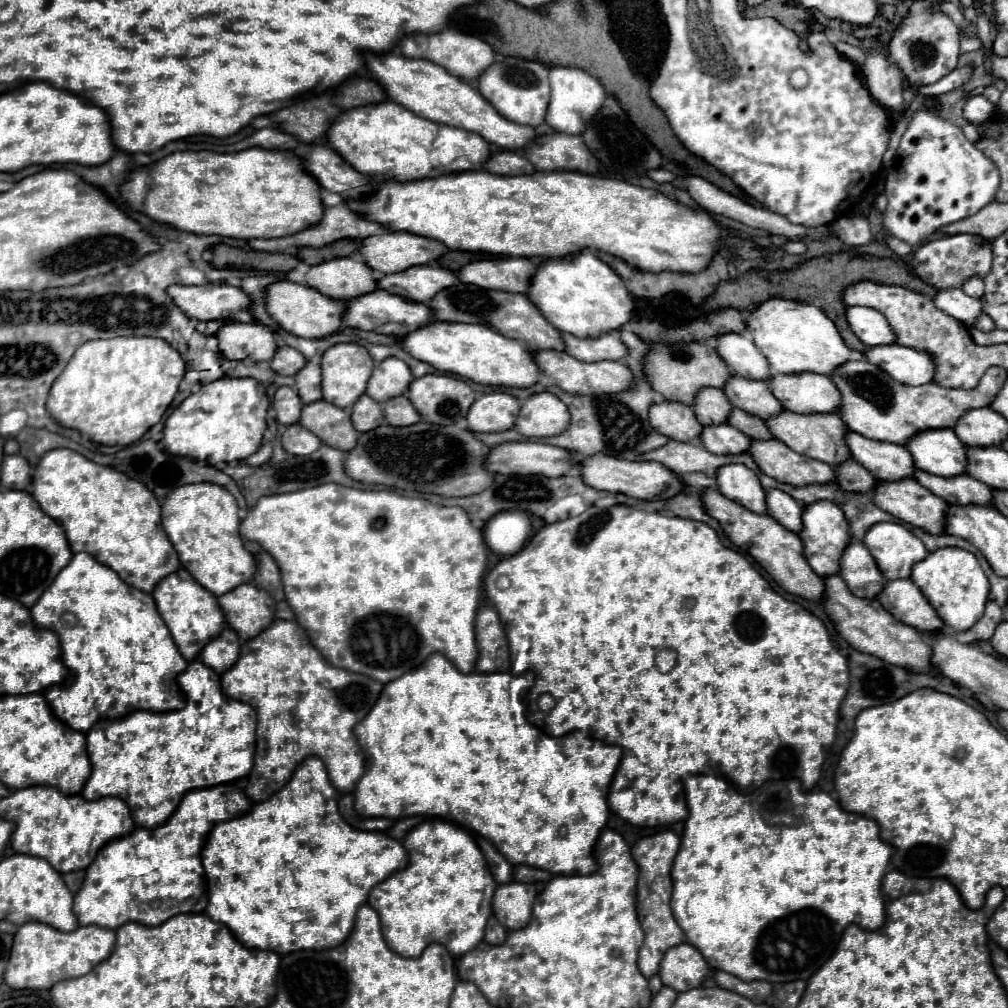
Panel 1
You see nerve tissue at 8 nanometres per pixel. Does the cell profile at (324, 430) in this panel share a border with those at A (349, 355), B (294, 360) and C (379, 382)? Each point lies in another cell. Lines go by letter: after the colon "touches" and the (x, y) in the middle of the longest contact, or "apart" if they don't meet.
A: touches (335, 405)
B: apart
C: apart

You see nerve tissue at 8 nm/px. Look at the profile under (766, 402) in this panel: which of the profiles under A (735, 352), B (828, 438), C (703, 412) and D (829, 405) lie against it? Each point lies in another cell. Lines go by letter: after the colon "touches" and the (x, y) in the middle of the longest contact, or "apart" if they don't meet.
A: touches (750, 378)
B: touches (774, 414)
C: touches (728, 398)
D: touches (775, 396)

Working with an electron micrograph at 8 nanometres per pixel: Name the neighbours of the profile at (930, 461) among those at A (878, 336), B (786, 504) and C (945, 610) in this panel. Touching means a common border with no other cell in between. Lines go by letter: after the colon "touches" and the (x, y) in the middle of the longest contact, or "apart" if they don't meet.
A: apart
B: apart
C: apart

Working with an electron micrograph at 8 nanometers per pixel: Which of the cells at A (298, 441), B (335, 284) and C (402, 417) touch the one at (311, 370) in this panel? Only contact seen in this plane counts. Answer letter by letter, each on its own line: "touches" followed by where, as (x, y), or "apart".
A: apart
B: apart
C: apart

